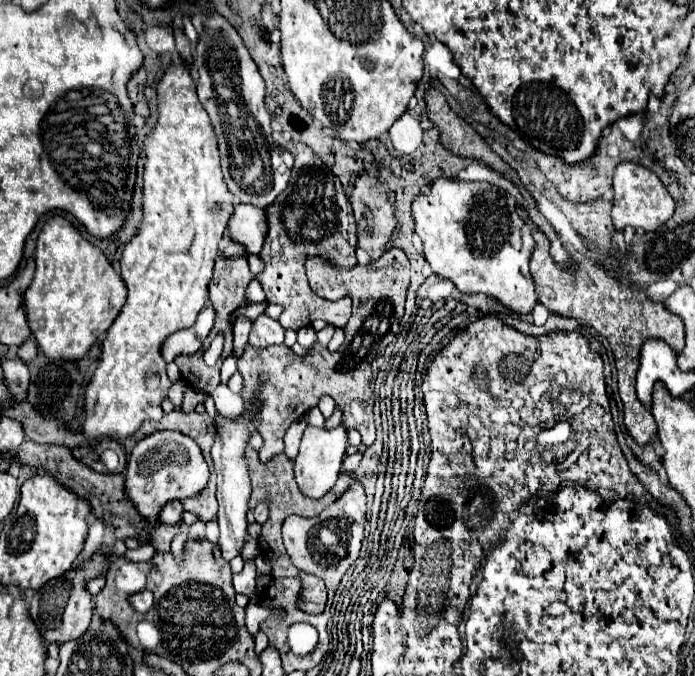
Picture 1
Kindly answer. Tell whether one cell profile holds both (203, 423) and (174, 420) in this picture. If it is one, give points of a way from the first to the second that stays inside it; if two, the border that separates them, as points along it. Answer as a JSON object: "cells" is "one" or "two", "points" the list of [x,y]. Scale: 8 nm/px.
{"cells":"one","points":[[189,422]]}

